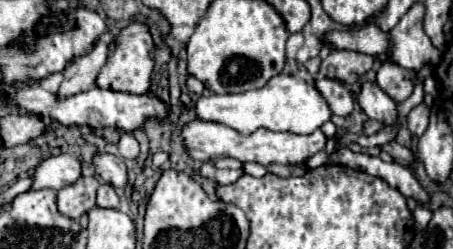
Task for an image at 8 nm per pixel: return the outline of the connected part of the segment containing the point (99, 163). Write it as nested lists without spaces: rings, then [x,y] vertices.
[[[96,152],[92,158],[92,164],[96,168],[96,172],[114,188],[124,188],[128,184],[128,176],[126,176],[126,166],[124,160],[114,156],[114,154],[100,154]]]

